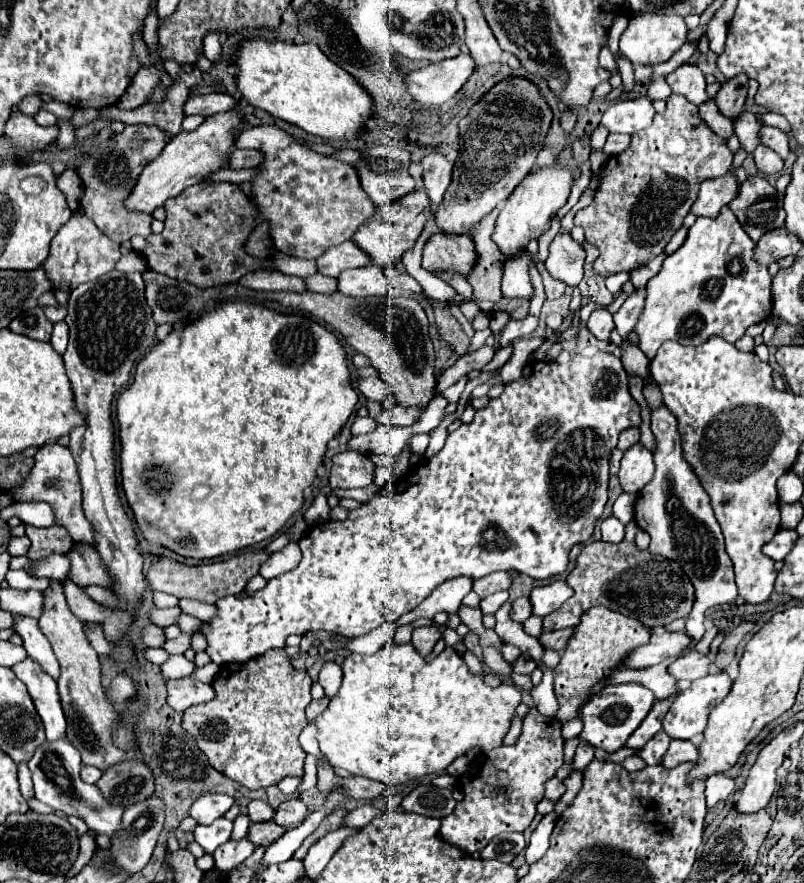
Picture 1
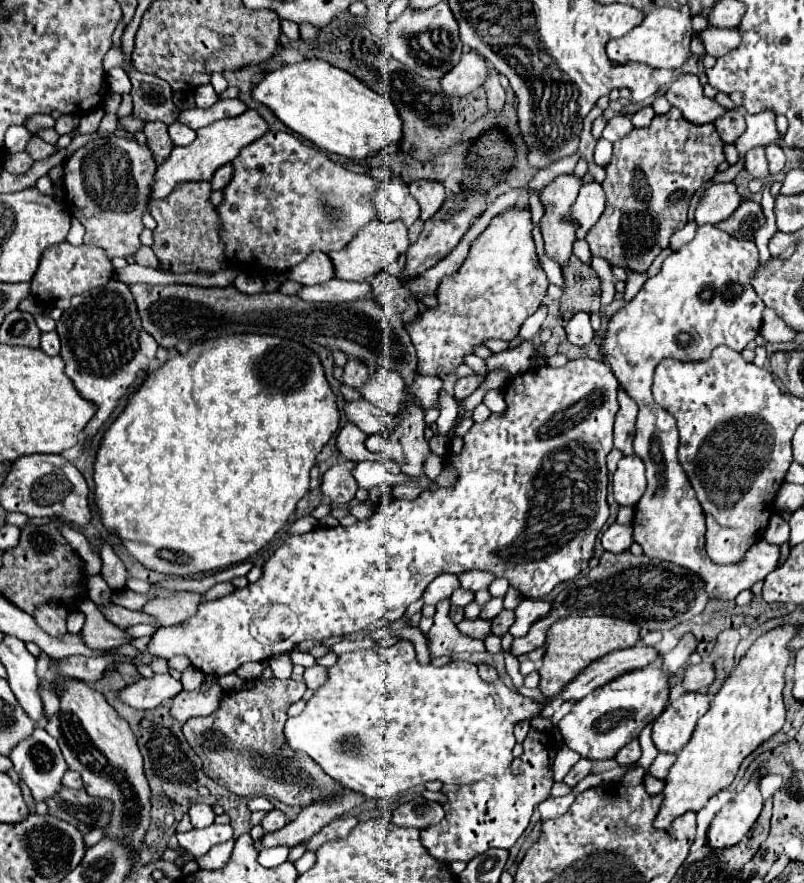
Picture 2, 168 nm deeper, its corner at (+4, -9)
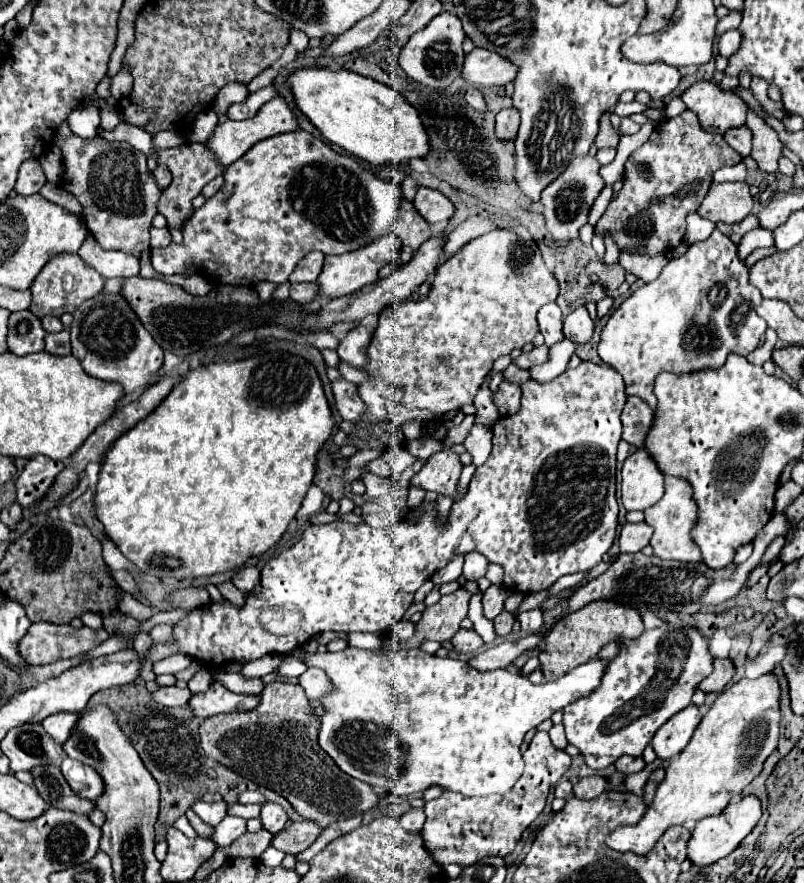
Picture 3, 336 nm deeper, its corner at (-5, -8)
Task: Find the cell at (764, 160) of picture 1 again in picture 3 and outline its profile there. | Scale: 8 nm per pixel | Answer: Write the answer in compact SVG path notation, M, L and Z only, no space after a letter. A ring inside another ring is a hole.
M753 111L747 115L747 127L753 133L753 151L751 157L757 161L759 169L765 173L777 171L777 161L783 155L783 143L779 141L777 133Z

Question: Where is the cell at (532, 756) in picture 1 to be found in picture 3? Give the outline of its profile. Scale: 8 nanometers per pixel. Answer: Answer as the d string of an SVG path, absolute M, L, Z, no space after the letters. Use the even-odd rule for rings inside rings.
M537 731L527 751L523 753L525 773L515 783L509 795L495 797L465 797L461 793L443 793L425 805L425 827L421 831L425 847L437 865L457 863L461 867L481 861L481 857L495 855L505 857L515 849L523 831L541 815L549 787L553 787L569 769L571 757L565 751L553 747L545 731Z

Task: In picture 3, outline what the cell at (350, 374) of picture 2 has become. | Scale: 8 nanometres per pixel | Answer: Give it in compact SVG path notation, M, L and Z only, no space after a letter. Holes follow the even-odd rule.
M359 325L359 327L351 329L351 331L339 341L339 345L337 345L337 355L339 355L345 363L361 369L361 367L367 363L365 349L367 349L369 341L371 341L371 331L369 331L365 325Z

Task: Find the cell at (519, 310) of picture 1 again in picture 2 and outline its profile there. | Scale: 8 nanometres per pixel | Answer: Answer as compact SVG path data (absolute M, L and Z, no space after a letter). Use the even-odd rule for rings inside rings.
M512 206L492 218L490 226L472 242L470 252L452 278L444 278L438 288L438 308L428 308L414 324L406 324L418 350L420 374L448 374L464 362L472 346L486 338L512 340L522 322L532 316L548 288L548 278L536 268L536 248L532 238L530 208Z

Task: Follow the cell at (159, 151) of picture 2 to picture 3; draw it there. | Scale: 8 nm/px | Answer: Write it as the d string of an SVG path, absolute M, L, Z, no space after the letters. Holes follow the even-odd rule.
M159 165L159 167L153 171L153 175L155 175L155 181L157 181L159 189L167 189L167 187L169 187L171 175L169 175L169 169L167 169L165 165Z

